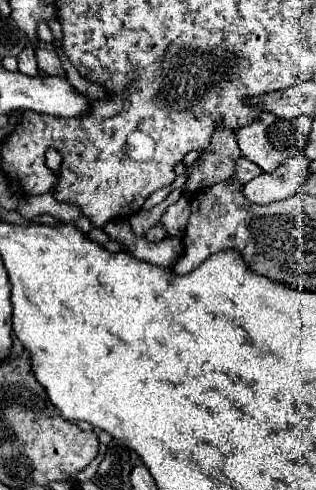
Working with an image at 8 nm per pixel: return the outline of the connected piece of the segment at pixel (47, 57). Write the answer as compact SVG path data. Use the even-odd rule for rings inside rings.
M38 43L38 69L44 71L46 75L64 75L64 69L62 69L62 63L60 59L56 57L56 51L54 51L54 45L46 45L46 43Z

